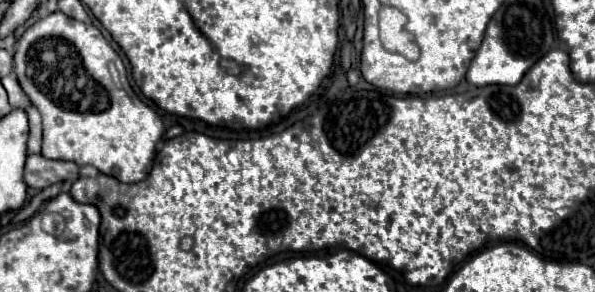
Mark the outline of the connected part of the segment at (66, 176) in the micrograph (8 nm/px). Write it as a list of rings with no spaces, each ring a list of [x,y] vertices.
[[[29,155],[25,163],[25,185],[31,189],[45,189],[59,181],[75,181],[79,177],[77,163],[53,161],[43,155]]]

